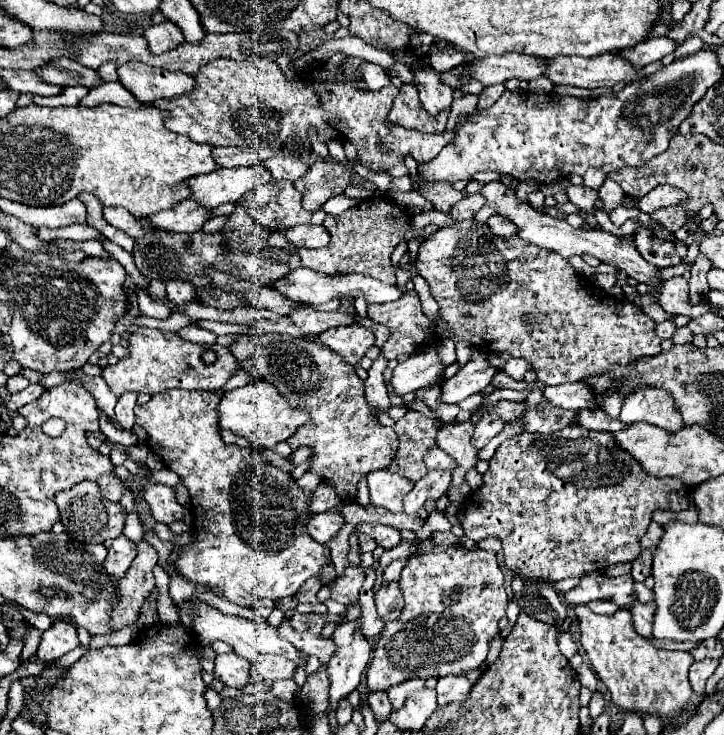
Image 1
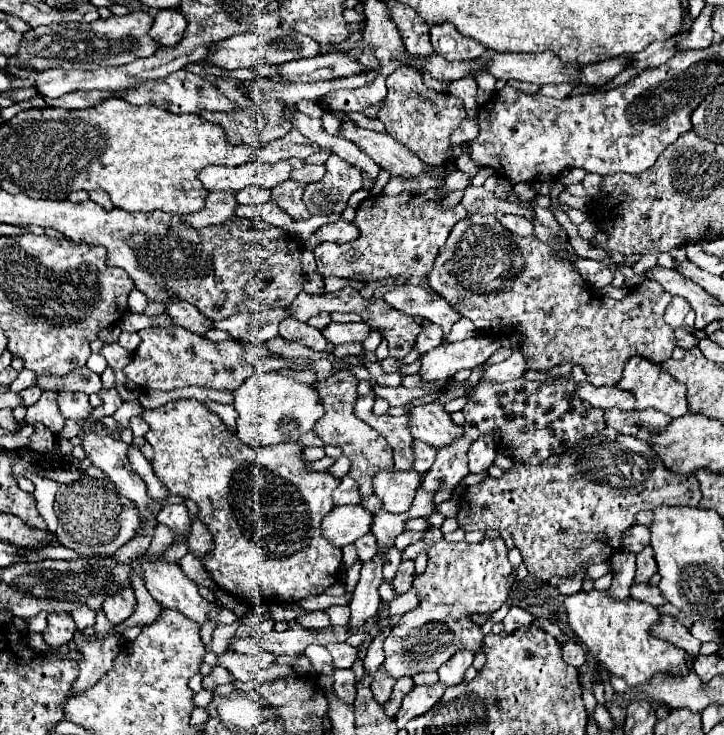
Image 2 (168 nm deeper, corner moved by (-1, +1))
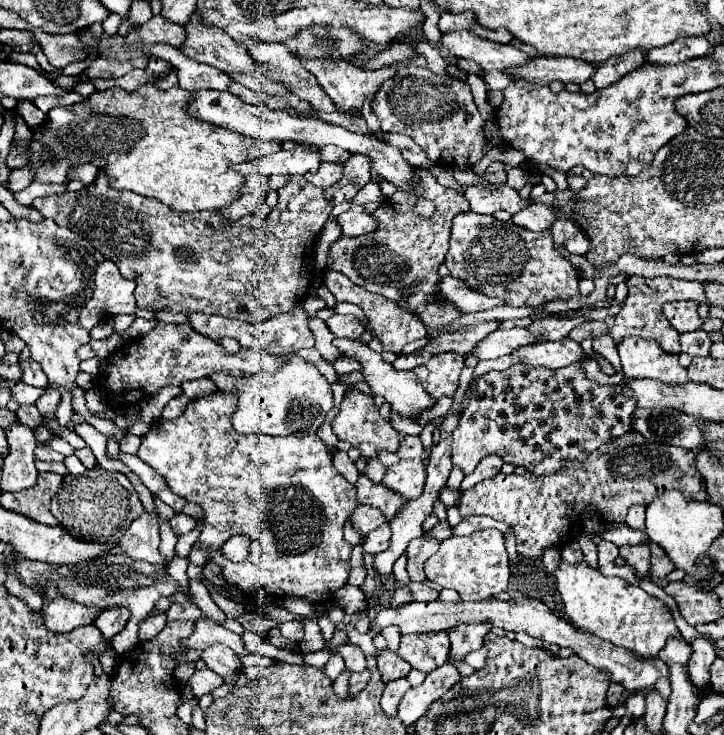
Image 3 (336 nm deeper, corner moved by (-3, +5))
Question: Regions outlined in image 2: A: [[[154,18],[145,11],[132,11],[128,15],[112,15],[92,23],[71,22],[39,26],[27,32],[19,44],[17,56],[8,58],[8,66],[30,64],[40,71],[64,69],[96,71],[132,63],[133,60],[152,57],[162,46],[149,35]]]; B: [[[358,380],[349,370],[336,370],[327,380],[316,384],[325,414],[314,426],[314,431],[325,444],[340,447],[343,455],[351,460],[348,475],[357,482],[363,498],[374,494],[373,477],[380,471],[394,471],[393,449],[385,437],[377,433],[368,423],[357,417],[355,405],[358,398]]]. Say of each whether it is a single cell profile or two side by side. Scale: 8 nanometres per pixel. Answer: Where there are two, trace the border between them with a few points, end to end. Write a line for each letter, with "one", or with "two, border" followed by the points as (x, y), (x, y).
A: one
B: one

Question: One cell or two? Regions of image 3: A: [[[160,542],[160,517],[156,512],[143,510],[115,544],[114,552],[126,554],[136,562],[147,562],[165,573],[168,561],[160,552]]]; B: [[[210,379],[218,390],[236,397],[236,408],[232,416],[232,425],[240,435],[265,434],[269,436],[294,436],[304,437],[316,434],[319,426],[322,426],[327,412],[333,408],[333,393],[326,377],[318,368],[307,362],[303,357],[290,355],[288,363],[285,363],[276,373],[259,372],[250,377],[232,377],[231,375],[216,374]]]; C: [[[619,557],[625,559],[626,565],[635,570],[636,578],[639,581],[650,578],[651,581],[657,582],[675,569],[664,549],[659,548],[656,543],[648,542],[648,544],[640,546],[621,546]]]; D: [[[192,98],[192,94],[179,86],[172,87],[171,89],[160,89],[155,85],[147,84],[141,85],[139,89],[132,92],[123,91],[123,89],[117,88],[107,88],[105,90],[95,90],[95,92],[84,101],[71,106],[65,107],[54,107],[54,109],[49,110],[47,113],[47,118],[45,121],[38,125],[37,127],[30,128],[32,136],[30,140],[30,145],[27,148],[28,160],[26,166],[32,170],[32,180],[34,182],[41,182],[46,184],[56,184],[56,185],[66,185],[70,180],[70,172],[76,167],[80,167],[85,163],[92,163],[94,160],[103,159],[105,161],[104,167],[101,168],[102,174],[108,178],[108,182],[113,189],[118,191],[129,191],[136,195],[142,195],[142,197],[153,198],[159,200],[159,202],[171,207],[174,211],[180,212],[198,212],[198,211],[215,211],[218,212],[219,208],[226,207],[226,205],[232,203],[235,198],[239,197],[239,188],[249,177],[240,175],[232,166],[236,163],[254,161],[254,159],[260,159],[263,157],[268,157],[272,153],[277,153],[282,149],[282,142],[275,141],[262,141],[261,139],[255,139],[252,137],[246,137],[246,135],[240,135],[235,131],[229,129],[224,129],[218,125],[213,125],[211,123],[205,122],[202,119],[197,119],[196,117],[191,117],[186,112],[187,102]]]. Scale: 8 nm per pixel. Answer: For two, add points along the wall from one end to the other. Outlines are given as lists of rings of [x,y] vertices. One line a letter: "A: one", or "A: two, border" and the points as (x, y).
A: one
B: one
C: two, border (648, 544), (648, 561), (648, 577)
D: one

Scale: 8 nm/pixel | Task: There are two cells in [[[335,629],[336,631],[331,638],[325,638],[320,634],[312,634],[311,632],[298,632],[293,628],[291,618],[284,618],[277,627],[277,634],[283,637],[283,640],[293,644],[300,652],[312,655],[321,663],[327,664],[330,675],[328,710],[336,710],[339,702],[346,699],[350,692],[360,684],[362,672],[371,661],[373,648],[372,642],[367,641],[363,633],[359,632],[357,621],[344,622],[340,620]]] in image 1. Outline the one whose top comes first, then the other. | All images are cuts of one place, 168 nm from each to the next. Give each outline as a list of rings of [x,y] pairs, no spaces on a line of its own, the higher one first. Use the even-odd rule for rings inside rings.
[[[291,618],[282,620],[277,627],[277,634],[283,637],[283,640],[293,644],[300,652],[316,657],[323,664],[327,664],[336,653],[336,644],[332,637],[325,638],[320,634],[298,632],[293,628]]]
[[[357,621],[337,622],[332,640],[336,653],[327,663],[330,686],[328,710],[336,710],[339,702],[360,684],[362,672],[371,661],[373,644],[359,632]]]

